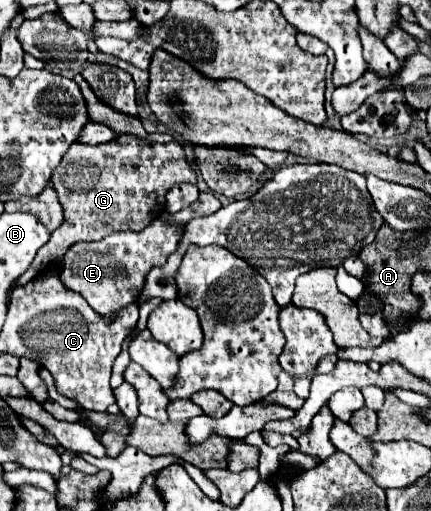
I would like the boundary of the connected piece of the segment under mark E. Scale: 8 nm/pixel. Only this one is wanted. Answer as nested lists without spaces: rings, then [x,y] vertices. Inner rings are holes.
[[[156,219],[138,233],[120,231],[100,241],[76,243],[72,245],[72,249],[68,249],[68,259],[60,273],[60,279],[64,287],[80,293],[98,315],[116,317],[118,311],[122,311],[140,297],[150,269],[162,267],[168,255],[176,251],[180,229],[180,225]]]

